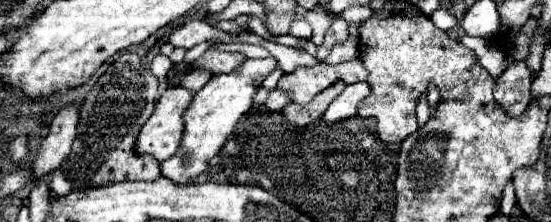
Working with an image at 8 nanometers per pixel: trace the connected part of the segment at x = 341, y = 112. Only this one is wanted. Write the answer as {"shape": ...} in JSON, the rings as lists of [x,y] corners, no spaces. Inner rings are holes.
{"shape":[[[368,83],[348,85],[348,87],[330,103],[330,107],[326,109],[322,121],[326,121],[326,123],[340,123],[342,119],[356,117],[358,103],[360,103],[360,99],[364,99],[368,93],[370,93],[370,85],[368,85]]]}

